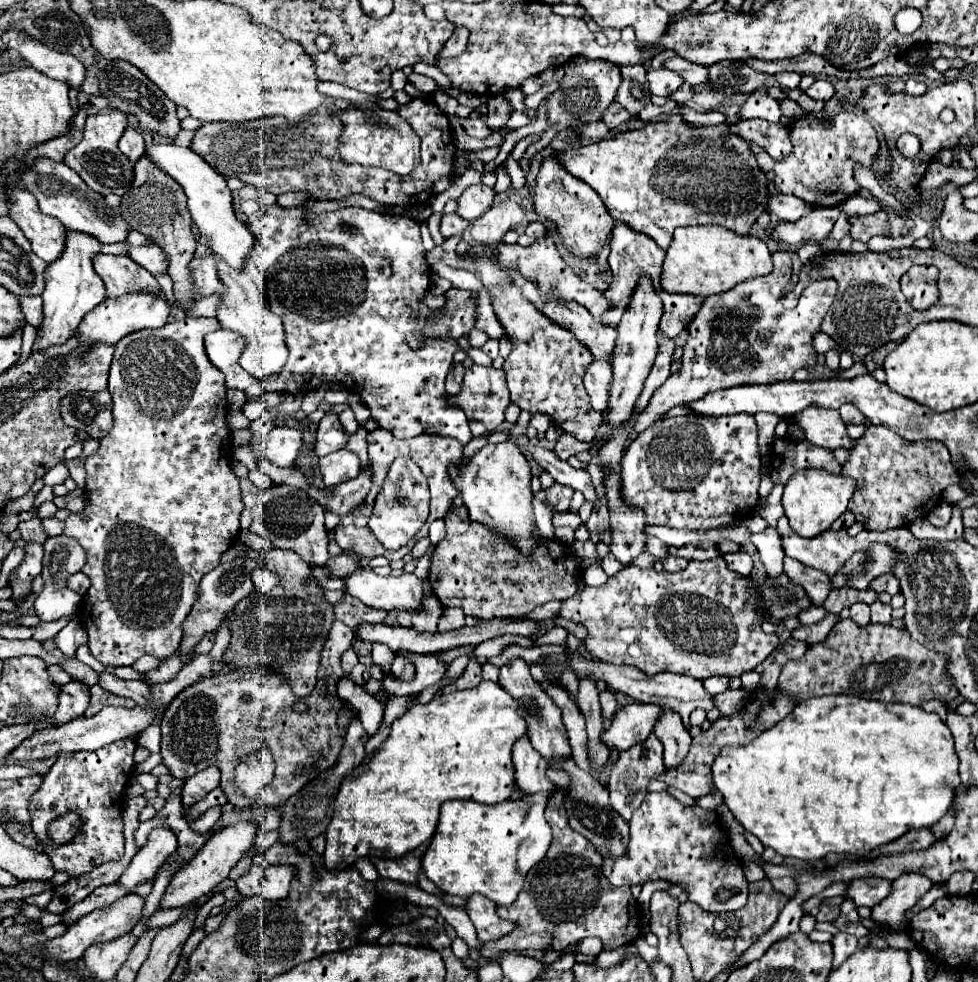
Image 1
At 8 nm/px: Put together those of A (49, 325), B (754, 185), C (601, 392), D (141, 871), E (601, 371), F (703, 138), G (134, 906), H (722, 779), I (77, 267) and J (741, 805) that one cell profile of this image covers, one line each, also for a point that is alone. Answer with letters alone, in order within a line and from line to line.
A I
B F
C E
D
G
H J

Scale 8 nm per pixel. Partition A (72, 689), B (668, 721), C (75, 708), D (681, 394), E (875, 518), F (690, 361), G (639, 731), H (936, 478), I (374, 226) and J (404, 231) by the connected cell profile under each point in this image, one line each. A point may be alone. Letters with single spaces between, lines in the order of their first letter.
A C
B
D F
E H
G
I J

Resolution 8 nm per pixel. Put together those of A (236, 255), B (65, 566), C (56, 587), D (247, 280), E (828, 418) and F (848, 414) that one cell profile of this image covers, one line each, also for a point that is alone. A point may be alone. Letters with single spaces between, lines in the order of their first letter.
A
B C
D
E
F

